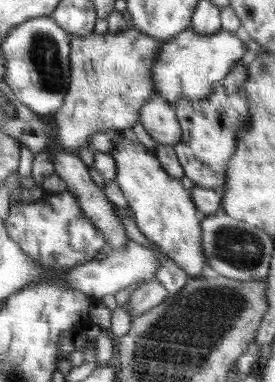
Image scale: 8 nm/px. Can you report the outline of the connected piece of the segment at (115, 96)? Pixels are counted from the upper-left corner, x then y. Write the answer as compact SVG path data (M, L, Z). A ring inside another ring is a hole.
M135 26L102 35L70 35L70 88L65 104L52 114L56 136L33 158L32 176L37 185L55 174L53 152L67 150L78 156L81 147L90 149L89 136L103 131L131 129L141 121L141 108L156 94L153 70L162 41L138 31Z

